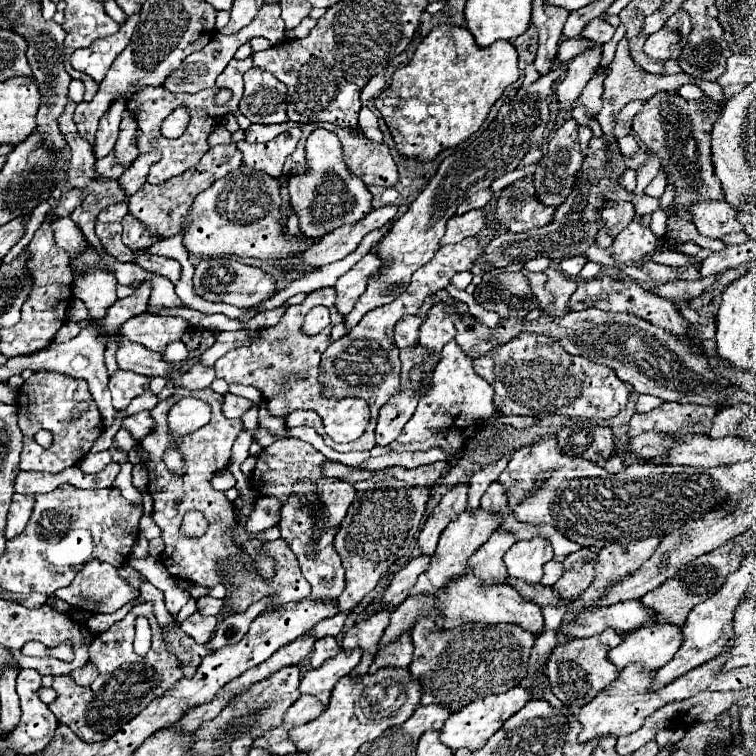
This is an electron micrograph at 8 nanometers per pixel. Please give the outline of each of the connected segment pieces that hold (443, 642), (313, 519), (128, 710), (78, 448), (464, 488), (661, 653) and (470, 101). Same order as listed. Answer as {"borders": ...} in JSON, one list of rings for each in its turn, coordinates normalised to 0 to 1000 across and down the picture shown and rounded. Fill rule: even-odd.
{"borders":[[[[556,817],[556,823],[548,825],[545,847],[548,847],[548,868],[542,878],[542,892],[550,902],[558,905],[556,931],[582,931],[606,942],[611,934],[638,921],[672,915],[675,910],[685,907],[688,899],[696,894],[698,870],[709,849],[709,839],[698,839],[696,833],[680,825],[638,825],[638,823],[630,825],[622,823],[616,828],[603,828],[595,833],[577,833],[574,817]]],[[[402,632],[402,635],[389,638],[386,653],[373,669],[373,688],[368,698],[373,704],[373,712],[384,720],[386,730],[392,733],[397,751],[413,775],[413,783],[407,791],[442,794],[455,780],[455,751],[452,751],[447,730],[442,728],[442,709],[447,698],[431,696],[431,690],[426,690],[426,680],[431,680],[431,675],[426,675],[426,667],[421,664],[421,646],[415,643],[415,638]]],[[[198,796],[177,802],[164,820],[148,825],[140,836],[127,839],[119,854],[119,876],[130,881],[130,897],[119,907],[108,910],[93,894],[74,894],[69,910],[74,913],[77,923],[63,934],[74,952],[90,960],[111,981],[130,981],[151,974],[159,960],[164,960],[164,952],[172,955],[172,950],[185,944],[204,923],[214,921],[241,897],[233,868],[220,860],[214,831],[204,817]],[[183,815],[193,815],[201,828],[201,857],[193,868],[183,868],[175,860]]],[[[45,492],[32,505],[29,519],[24,521],[21,537],[24,537],[24,563],[29,566],[29,574],[32,574],[32,595],[29,595],[29,614],[26,614],[29,622],[50,622],[50,624],[74,627],[98,616],[103,608],[108,608],[119,598],[124,582],[132,577],[138,566],[132,545],[124,537],[122,521],[116,516],[116,508],[87,495]],[[103,532],[119,532],[119,542],[95,558],[93,548]],[[53,566],[69,569],[71,574],[71,585],[63,595],[56,595],[56,590],[45,585],[45,574]]],[[[608,635],[601,646],[595,646],[574,677],[566,683],[556,709],[553,709],[553,722],[558,733],[574,733],[579,722],[579,712],[585,701],[608,680],[616,675],[616,661],[619,661],[619,635]]],[[[854,828],[839,833],[828,847],[804,862],[804,870],[817,884],[831,878],[849,878],[854,886],[876,884],[897,862],[902,852],[902,828]]],[[[582,32],[556,56],[545,82],[521,95],[519,111],[511,119],[505,119],[495,140],[511,159],[511,167],[519,177],[519,185],[524,188],[524,198],[529,206],[548,209],[553,214],[571,214],[585,198],[601,196],[608,188],[619,185],[640,164],[653,135],[683,106],[685,71],[677,56],[661,53],[646,63],[632,63],[624,45],[616,37]]]]}

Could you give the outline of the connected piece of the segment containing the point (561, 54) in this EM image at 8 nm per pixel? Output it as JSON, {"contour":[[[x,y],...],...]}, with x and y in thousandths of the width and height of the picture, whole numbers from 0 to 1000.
{"contour":[[[751,50],[751,53],[746,53],[743,58],[741,58],[741,63],[738,63],[738,74],[735,74],[735,79],[738,82],[754,82],[757,77],[762,77],[770,66],[775,66],[775,63],[783,63],[783,61],[791,61],[788,56],[780,56],[780,53],[772,53],[772,50]]]}

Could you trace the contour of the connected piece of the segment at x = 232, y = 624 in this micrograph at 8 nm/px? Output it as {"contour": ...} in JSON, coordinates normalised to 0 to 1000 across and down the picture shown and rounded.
{"contour":[[[354,788],[354,791],[347,791],[347,794],[336,796],[333,802],[328,802],[325,810],[304,812],[302,817],[296,817],[296,820],[288,825],[288,831],[286,831],[286,841],[278,847],[280,857],[288,860],[288,857],[294,857],[294,854],[312,852],[312,849],[328,836],[331,823],[357,802],[357,794],[360,794],[357,788]]]}

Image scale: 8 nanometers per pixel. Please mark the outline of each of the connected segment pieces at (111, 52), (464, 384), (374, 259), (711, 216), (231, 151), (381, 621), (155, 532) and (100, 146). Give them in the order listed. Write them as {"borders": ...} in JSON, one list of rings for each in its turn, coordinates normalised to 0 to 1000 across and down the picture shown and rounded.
{"borders":[[[[175,19],[167,24],[167,29],[159,34],[156,45],[132,50],[130,56],[124,56],[116,63],[101,66],[93,77],[93,85],[98,93],[106,93],[116,101],[122,101],[127,108],[135,108],[135,103],[140,101],[143,90],[148,87],[148,82],[153,79],[153,74],[167,63],[167,58],[172,56],[172,48],[177,42],[183,32],[183,19]]],[[[595,450],[585,460],[585,476],[574,487],[566,516],[556,524],[553,540],[542,558],[537,561],[534,571],[513,590],[495,590],[489,595],[492,604],[508,602],[517,595],[534,598],[553,598],[566,593],[582,593],[595,601],[595,608],[619,587],[619,582],[648,556],[661,548],[661,542],[651,532],[653,513],[646,511],[643,503],[627,495],[624,474],[619,474],[611,460]]],[[[484,336],[468,354],[452,362],[444,373],[444,410],[458,418],[468,407],[476,389],[484,384],[487,368],[505,352],[505,344],[495,336]]],[[[959,265],[921,267],[910,275],[910,280],[915,283],[915,291],[929,312],[955,315],[958,310],[984,306],[984,299],[974,294],[971,275],[966,275],[966,270]]],[[[294,190],[294,193],[283,193],[275,198],[275,204],[251,225],[241,228],[238,233],[225,235],[217,246],[209,243],[190,243],[177,259],[172,259],[169,275],[172,283],[177,288],[183,288],[185,294],[190,294],[196,299],[196,304],[212,315],[222,315],[230,312],[241,304],[241,294],[243,286],[251,280],[251,272],[257,267],[257,262],[272,251],[280,241],[286,241],[288,235],[296,235],[304,225],[316,222],[320,218],[320,210],[315,209],[315,196],[310,190]]],[[[503,807],[492,815],[487,815],[484,820],[468,825],[452,847],[452,857],[455,860],[468,860],[468,857],[479,857],[479,873],[474,878],[471,886],[466,886],[466,894],[476,894],[487,889],[487,881],[495,873],[495,862],[500,860],[500,849],[511,833],[511,828],[516,825],[516,810],[513,807]]],[[[190,683],[190,685],[185,688],[185,709],[196,712],[196,714],[212,709],[212,698],[204,693],[201,683]]],[[[153,132],[146,140],[143,151],[132,159],[132,167],[130,167],[130,175],[127,175],[127,188],[124,188],[124,196],[122,196],[127,209],[138,209],[151,196],[151,188],[153,188],[153,180],[156,180],[156,164],[159,164],[164,146],[167,146],[167,138],[161,132]]]]}

